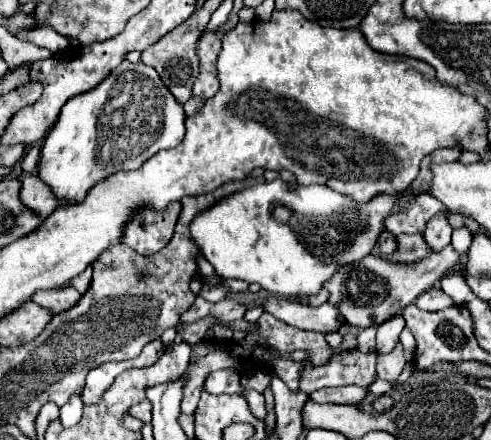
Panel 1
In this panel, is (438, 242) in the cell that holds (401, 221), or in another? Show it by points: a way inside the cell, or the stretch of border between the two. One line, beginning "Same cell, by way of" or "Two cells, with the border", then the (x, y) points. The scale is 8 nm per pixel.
Two cells, with the border (423, 232), (425, 230), (426, 224), (428, 223), (428, 220), (430, 220), (432, 216), (435, 216), (440, 212), (448, 213)

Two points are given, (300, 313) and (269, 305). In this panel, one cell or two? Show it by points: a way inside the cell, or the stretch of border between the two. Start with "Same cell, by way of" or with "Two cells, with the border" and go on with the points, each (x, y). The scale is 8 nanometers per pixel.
Same cell, by way of (285, 313)

